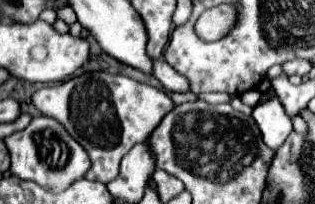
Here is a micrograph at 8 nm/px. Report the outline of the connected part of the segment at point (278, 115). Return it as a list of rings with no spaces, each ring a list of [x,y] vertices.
[[[277,96],[259,104],[259,106],[255,106],[253,108],[253,118],[255,118],[255,122],[261,130],[263,142],[271,150],[277,150],[293,130],[291,118],[285,114]]]

